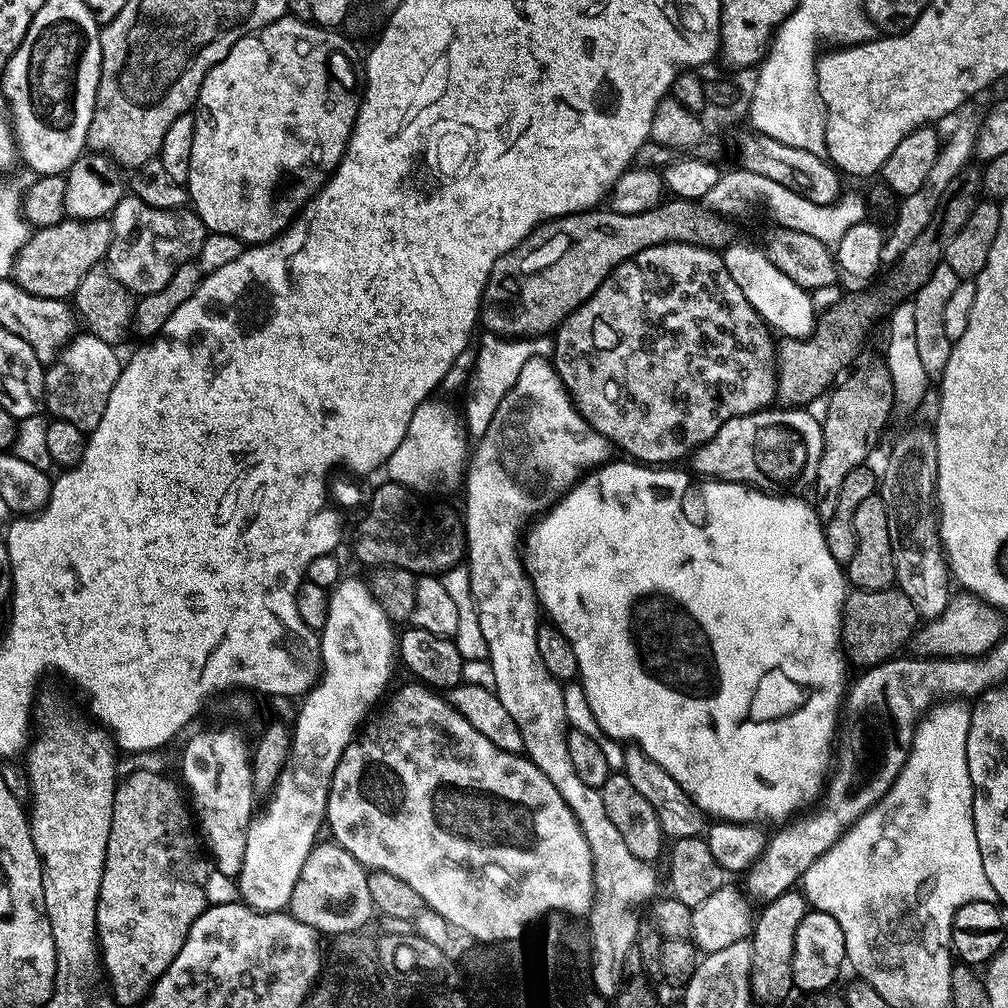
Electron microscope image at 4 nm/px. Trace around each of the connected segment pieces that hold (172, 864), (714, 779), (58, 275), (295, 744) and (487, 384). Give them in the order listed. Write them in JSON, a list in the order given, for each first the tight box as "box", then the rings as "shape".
[{"box":[96,770,210,1006],"shape":[[[132,770],[130,772],[132,773],[125,780],[123,777],[116,786],[114,810],[112,811],[112,821],[110,822],[110,842],[106,846],[106,862],[104,863],[104,873],[102,874],[102,886],[98,890],[98,902],[96,903],[98,956],[102,961],[102,972],[106,977],[110,995],[120,1006],[124,1006],[124,1004],[136,1006],[147,997],[152,985],[156,983],[156,979],[167,970],[170,962],[174,962],[178,950],[182,950],[182,942],[186,942],[186,934],[190,934],[190,926],[194,926],[194,922],[210,904],[208,892],[204,889],[208,884],[208,868],[210,872],[210,864],[206,859],[206,852],[202,847],[202,840],[198,835],[197,825],[194,823],[193,815],[190,813],[189,801],[182,791],[181,785],[177,781],[176,785],[170,777],[163,776],[160,773],[163,771],[160,770]]]},{"box":[522,458,846,823],"shape":[[[624,458],[619,459],[605,462],[599,468],[591,469],[587,474],[581,476],[567,492],[543,513],[545,516],[529,530],[528,537],[527,534],[523,537],[522,559],[524,561],[524,571],[527,572],[528,579],[532,582],[533,590],[536,591],[539,607],[542,609],[543,615],[545,612],[549,616],[545,617],[570,642],[570,646],[574,650],[574,658],[578,658],[578,670],[580,671],[578,684],[584,687],[584,700],[588,703],[588,712],[596,719],[597,726],[604,731],[603,735],[607,739],[617,742],[633,740],[631,743],[637,749],[643,751],[650,759],[662,766],[662,769],[666,770],[675,782],[678,782],[679,786],[682,786],[685,794],[696,803],[701,811],[717,821],[733,823],[765,822],[764,820],[787,821],[793,813],[811,805],[821,795],[826,784],[826,773],[830,768],[830,757],[834,752],[834,737],[838,731],[838,717],[842,711],[842,693],[846,688],[846,680],[844,684],[846,657],[840,638],[840,618],[844,610],[846,595],[845,569],[837,564],[834,554],[828,553],[828,547],[823,540],[824,524],[820,517],[816,515],[815,507],[809,501],[807,504],[806,501],[800,500],[804,498],[799,495],[769,494],[761,492],[758,488],[749,488],[746,484],[732,484],[729,480],[693,478],[687,471],[685,471],[686,473],[679,472],[676,469],[679,467],[676,466],[645,466],[639,462],[629,462]]]},{"box":[14,218,112,300],"shape":[[[65,218],[54,226],[35,229],[16,255],[14,279],[30,294],[51,300],[64,300],[76,291],[78,282],[86,278],[88,271],[97,267],[107,257],[111,241],[112,221],[108,218]]]},{"box":[238,578,398,912],"shape":[[[344,578],[331,589],[325,626],[318,632],[319,677],[303,697],[304,705],[296,716],[296,724],[294,723],[292,728],[292,753],[289,754],[283,770],[267,793],[269,796],[264,809],[261,812],[259,809],[253,815],[246,834],[246,852],[242,854],[238,875],[239,899],[255,912],[282,912],[287,909],[290,894],[294,894],[294,882],[298,882],[298,874],[302,874],[302,862],[306,862],[310,850],[318,842],[319,836],[316,835],[319,834],[320,828],[322,832],[325,827],[328,815],[328,787],[334,770],[352,737],[360,731],[366,717],[389,691],[392,667],[397,667],[398,664],[398,632],[392,628],[395,628],[393,621],[388,619],[382,606],[378,606],[371,587],[365,581],[363,584],[360,580]]]},{"box":[462,331,550,440],"shape":[[[485,331],[480,342],[477,343],[476,369],[473,371],[472,380],[476,385],[472,388],[472,400],[468,401],[462,416],[467,435],[474,440],[482,439],[493,421],[494,414],[502,402],[502,398],[509,392],[526,362],[542,358],[547,355],[550,342],[547,337],[533,338],[507,338],[491,331]]]}]

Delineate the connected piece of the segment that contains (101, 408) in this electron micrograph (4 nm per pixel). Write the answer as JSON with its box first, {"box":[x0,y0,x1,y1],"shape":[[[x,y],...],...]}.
{"box":[44,334,122,434],"shape":[[[91,334],[73,335],[60,350],[60,355],[47,365],[44,374],[44,398],[46,408],[58,420],[74,422],[78,430],[91,434],[106,414],[106,402],[110,402],[110,390],[118,382],[122,360],[116,357],[117,349]]]}

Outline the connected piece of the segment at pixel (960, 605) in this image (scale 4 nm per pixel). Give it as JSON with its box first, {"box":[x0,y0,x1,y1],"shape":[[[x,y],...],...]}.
{"box":[914,594,1004,658],"shape":[[[968,594],[953,595],[946,610],[934,621],[921,627],[914,636],[915,655],[921,658],[947,658],[950,656],[977,656],[989,652],[999,644],[1004,632],[1004,619],[997,609],[987,605],[983,600]]]}

